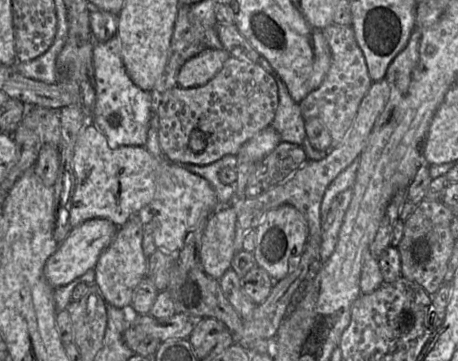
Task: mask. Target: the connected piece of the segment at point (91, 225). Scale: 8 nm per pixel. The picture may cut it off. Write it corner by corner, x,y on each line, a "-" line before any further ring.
91,219
73,228
44,265
43,273
48,283
54,289
64,287
94,269
100,255
112,242
118,229
119,227
105,219

